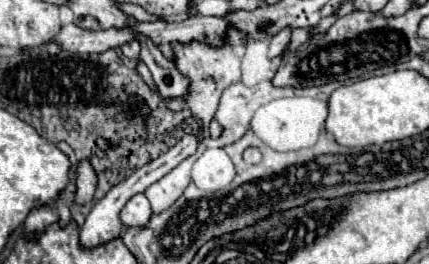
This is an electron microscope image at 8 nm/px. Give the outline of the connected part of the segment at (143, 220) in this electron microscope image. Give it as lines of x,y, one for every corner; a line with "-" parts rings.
144,194
132,196
120,212
120,220
124,226
140,226
142,228
148,224
150,216
152,216
152,208

